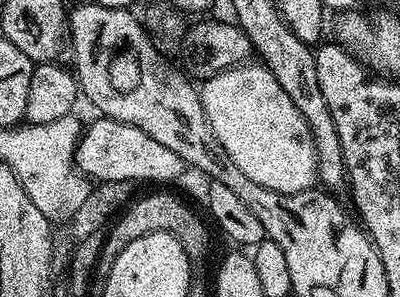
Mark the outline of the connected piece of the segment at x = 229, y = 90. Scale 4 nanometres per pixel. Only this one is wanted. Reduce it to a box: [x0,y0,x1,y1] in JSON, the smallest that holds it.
[200,62,317,192]

